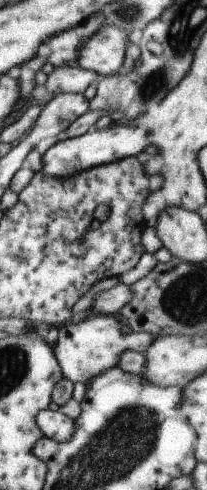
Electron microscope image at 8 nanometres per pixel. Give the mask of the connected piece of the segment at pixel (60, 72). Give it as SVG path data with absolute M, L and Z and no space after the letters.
M78 64L77 66L61 66L57 67L50 74L45 82L47 92L51 94L59 93L81 93L91 86L97 84L101 77L93 70L85 70Z

